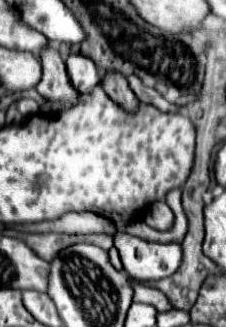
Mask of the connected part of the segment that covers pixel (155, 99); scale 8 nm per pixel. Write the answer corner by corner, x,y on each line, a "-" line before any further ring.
129,76
127,80
129,80
129,86
131,86
131,90
135,92
135,96
139,98
141,104
151,104
151,106
159,108
161,112
175,112
175,110
177,110
175,104
167,102
167,100
165,100
165,98
163,98
155,88
147,88
139,78

